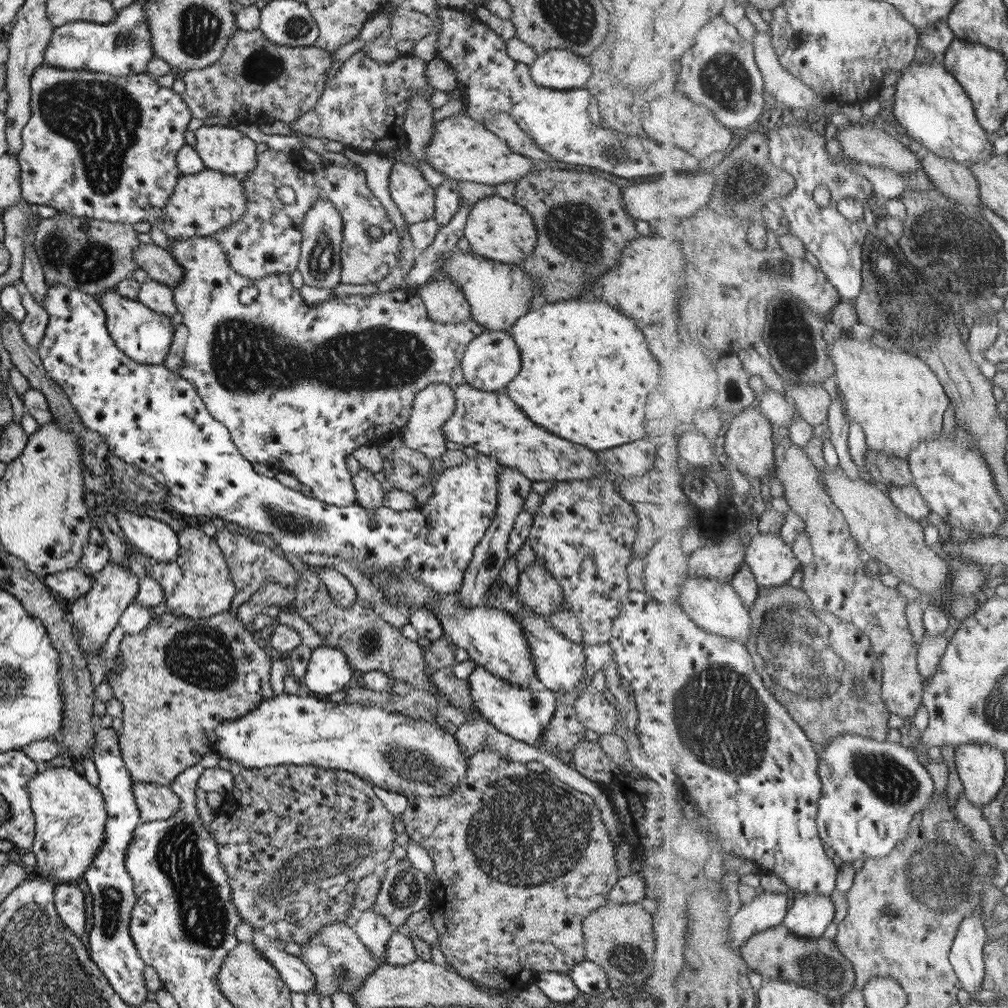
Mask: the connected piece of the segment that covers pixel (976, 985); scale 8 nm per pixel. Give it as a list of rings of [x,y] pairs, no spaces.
[[[983,907],[977,908],[959,926],[950,961],[967,992],[981,992],[985,979],[987,928],[983,924]]]

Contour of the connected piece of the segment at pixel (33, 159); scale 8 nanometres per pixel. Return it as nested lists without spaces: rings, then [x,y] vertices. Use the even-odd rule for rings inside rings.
[[[41,62],[31,74],[30,115],[20,130],[21,146],[16,154],[20,166],[20,198],[32,206],[43,204],[54,208],[57,213],[67,213],[70,217],[83,217],[85,220],[105,220],[113,223],[128,223],[133,226],[137,222],[147,222],[158,226],[163,209],[174,189],[178,177],[181,175],[176,167],[176,152],[185,145],[185,130],[192,116],[180,95],[169,88],[158,86],[154,78],[145,73],[113,77],[109,74],[84,70],[65,70]]]

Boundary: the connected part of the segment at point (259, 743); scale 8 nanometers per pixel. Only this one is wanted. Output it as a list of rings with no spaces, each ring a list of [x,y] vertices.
[[[281,693],[261,701],[254,710],[235,721],[222,722],[210,737],[210,750],[215,751],[218,758],[221,755],[248,769],[287,763],[344,770],[367,783],[392,790],[408,799],[445,796],[462,783],[468,770],[468,756],[462,753],[456,738],[435,721],[413,720],[403,714],[385,712],[377,705],[326,701],[315,694]]]

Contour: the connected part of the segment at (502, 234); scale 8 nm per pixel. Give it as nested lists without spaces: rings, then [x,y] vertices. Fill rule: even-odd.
[[[493,194],[484,196],[470,207],[462,235],[468,242],[469,250],[496,263],[512,265],[532,254],[536,230],[530,214],[522,206]]]

